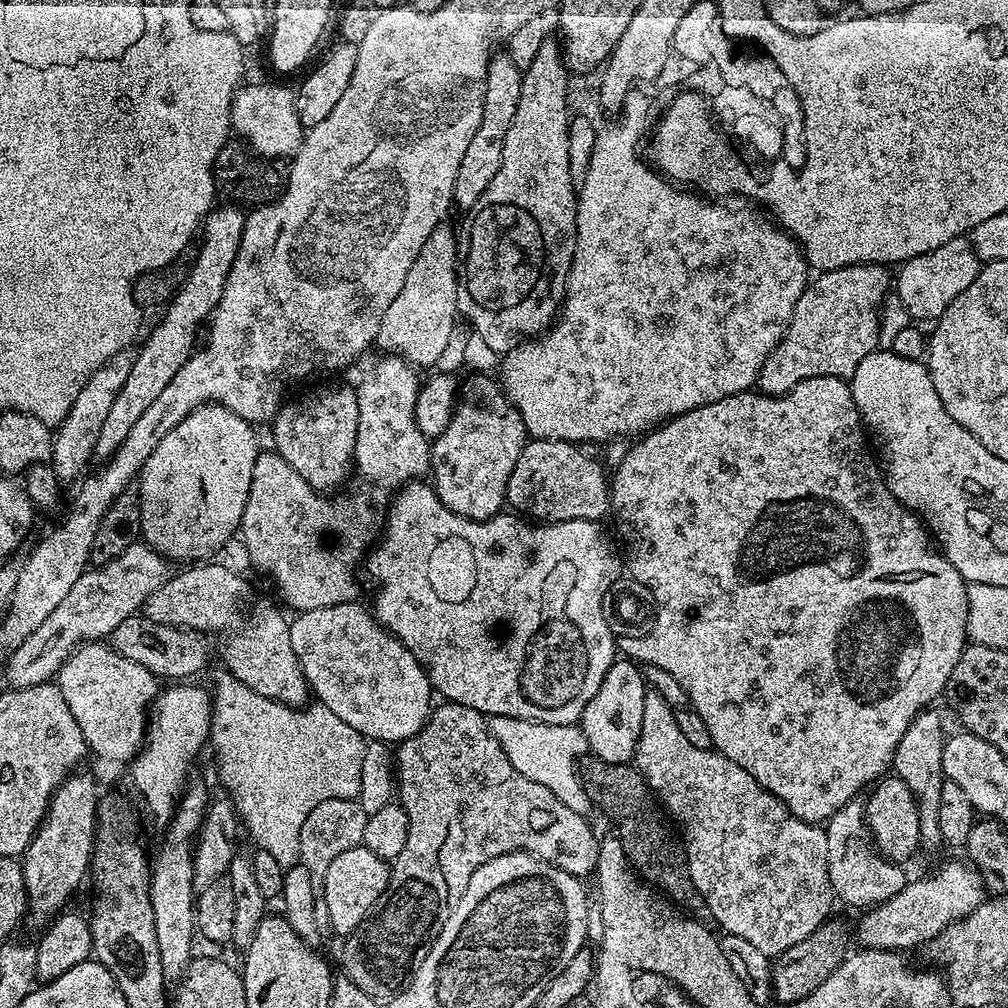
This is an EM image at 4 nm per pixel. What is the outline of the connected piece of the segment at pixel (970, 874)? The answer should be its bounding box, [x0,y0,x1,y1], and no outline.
[854,860,986,952]

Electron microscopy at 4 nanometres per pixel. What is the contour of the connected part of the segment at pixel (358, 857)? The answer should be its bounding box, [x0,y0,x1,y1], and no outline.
[322,846,389,938]

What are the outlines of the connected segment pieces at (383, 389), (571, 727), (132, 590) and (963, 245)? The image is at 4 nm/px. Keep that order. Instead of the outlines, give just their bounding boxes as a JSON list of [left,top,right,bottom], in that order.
[[354,354,432,505],[490,716,590,814],[4,542,169,688],[894,236,982,322]]

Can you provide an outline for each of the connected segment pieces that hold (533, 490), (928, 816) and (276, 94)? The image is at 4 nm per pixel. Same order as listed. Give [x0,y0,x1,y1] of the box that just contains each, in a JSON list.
[[507,439,610,522],[893,710,946,844],[231,84,306,162]]

